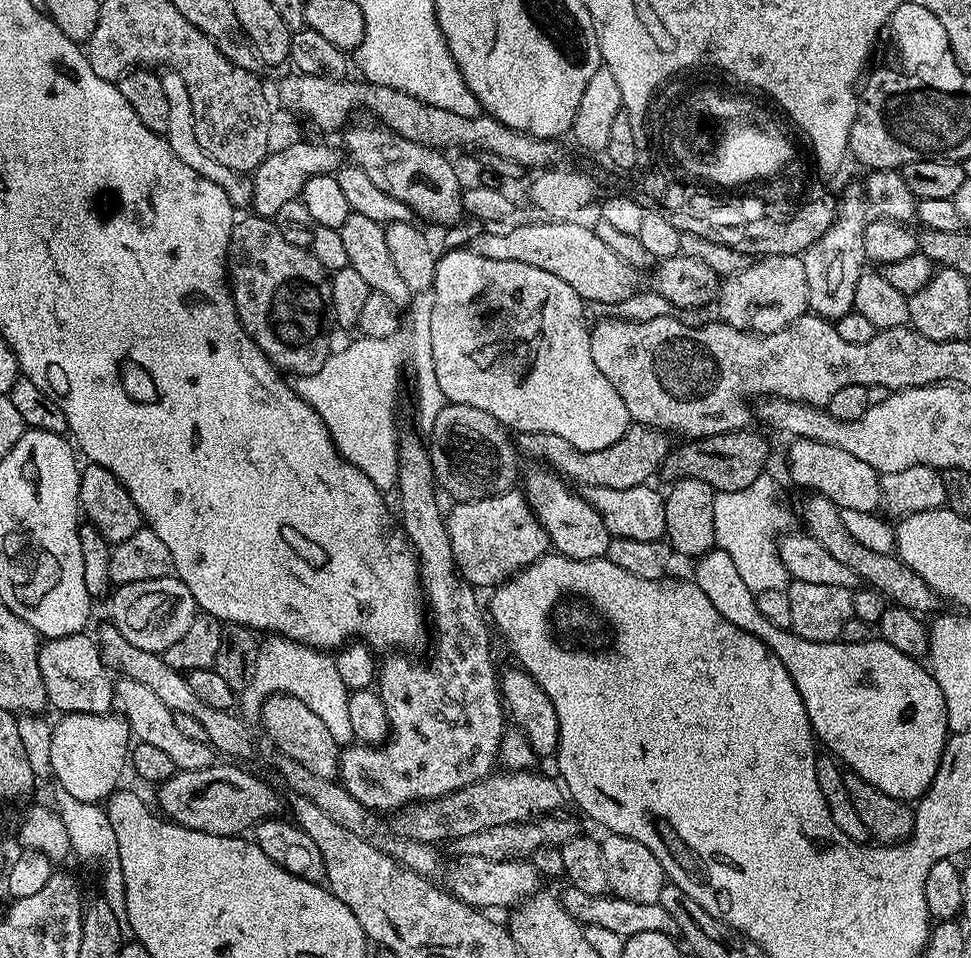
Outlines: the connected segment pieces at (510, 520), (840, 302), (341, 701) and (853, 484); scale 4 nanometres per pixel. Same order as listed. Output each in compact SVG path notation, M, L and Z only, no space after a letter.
M523 491L503 492L481 500L461 500L451 506L446 512L450 546L460 575L473 588L495 589L549 555L550 541L544 523Z
M859 187L852 188L848 197L838 204L836 220L825 234L802 255L809 290L808 308L824 320L838 321L854 309L854 290L858 278L866 270L862 234L870 219L870 209Z
M275 634L261 639L254 678L238 696L238 708L243 719L255 721L259 717L260 709L264 707L265 700L277 694L293 696L306 702L306 706L310 706L310 710L314 710L314 714L318 714L318 718L326 722L330 734L334 734L334 742L341 746L353 743L348 705L350 691L338 674L335 659L327 651L311 648L308 644L299 644L296 640L288 640L285 636Z
M796 438L788 448L788 472L800 488L809 493L830 498L841 510L849 508L859 512L876 512L881 507L880 476L866 462L854 458L838 446L814 442L810 438Z

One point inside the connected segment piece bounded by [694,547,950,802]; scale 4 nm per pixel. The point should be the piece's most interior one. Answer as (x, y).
(881, 714)

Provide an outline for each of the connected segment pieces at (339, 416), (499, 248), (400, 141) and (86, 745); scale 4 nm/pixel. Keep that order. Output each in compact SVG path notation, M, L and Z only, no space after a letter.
M431 291L415 293L406 305L406 321L399 335L354 338L345 351L325 355L322 370L301 376L294 384L295 392L328 427L341 456L362 470L381 490L395 489L400 479L401 441L396 438L396 395L400 392L400 371L407 356L412 359L412 372L416 375L416 404L424 426L432 425L446 403L442 386L438 386L438 374L434 374L430 350L430 314L434 314L435 305Z
M537 219L533 224L517 223L503 230L484 230L488 232L473 238L470 251L482 254L482 258L495 258L498 262L526 262L526 266L538 266L538 270L547 270L562 278L562 282L571 286L585 302L592 303L593 300L605 306L622 304L641 287L641 273L610 250L610 246L598 238L595 227L576 224L575 219Z
M379 122L356 123L349 123L343 129L343 147L351 163L366 170L370 182L374 182L378 190L390 194L390 198L398 198L398 202L406 202L413 217L421 216L432 224L452 224L462 216L460 176L456 173L455 166L444 157L447 155L441 149L410 142L410 138L402 138L402 134Z
M109 712L94 713L65 713L59 723L53 725L53 745L50 748L52 776L57 779L59 789L73 795L78 801L101 803L109 799L119 787L118 782L128 766L130 747L132 744L131 728L126 718Z

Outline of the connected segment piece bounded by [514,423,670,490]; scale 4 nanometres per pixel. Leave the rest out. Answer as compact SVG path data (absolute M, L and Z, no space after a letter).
M633 423L618 438L602 450L578 450L578 446L558 438L558 434L545 432L521 432L514 443L521 453L524 452L532 462L543 462L558 476L576 486L610 486L614 490L630 490L630 486L648 484L651 476L659 473L670 451L669 437L658 428L647 428L645 424Z

